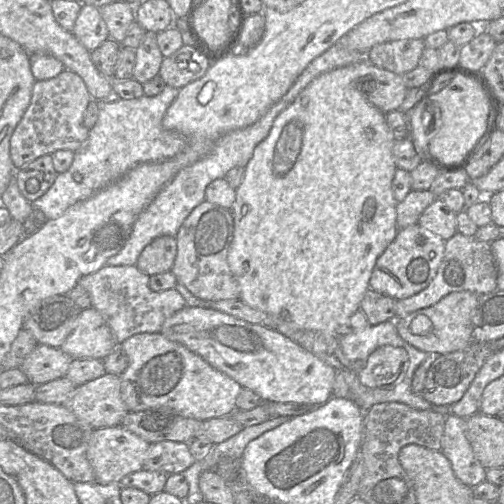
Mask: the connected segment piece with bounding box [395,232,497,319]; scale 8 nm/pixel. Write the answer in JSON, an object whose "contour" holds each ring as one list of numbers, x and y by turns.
{"contour":[[457,232,445,241,445,252,438,271,428,287,419,293,396,302,396,318,403,318,417,310,428,308,453,292,469,291,479,295,497,290,497,267,490,243]]}

